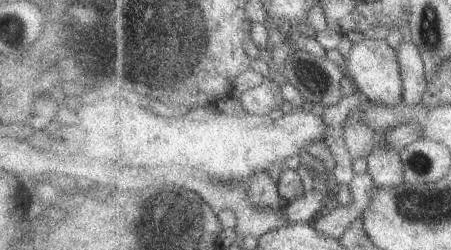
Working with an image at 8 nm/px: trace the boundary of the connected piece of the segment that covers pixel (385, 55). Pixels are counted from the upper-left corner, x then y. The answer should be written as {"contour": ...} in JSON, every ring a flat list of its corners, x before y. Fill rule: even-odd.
{"contour":[[365,35,362,41,354,44,346,57,346,70,359,92,359,97,387,105,398,105,404,100,403,67,399,61,399,51,388,41,371,39]]}

